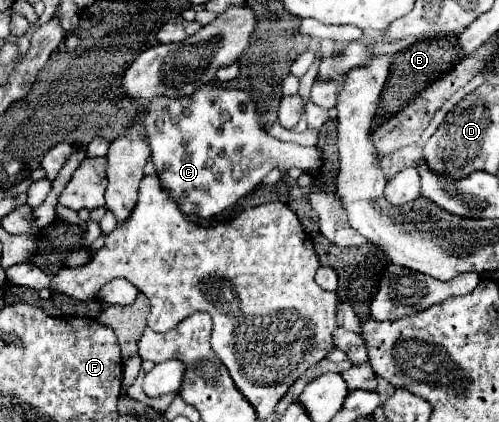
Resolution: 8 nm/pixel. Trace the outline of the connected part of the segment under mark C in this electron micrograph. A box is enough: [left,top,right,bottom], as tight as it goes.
[143,83,323,217]

